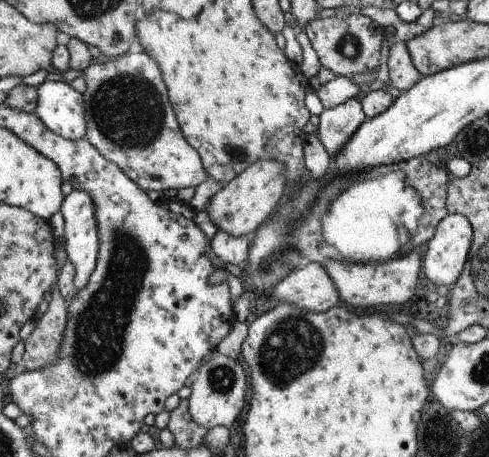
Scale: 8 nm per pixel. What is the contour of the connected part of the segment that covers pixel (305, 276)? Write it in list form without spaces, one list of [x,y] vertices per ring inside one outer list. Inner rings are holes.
[[[308,262],[291,271],[281,283],[268,292],[271,299],[295,305],[303,311],[326,312],[335,307],[341,297],[322,264]]]

